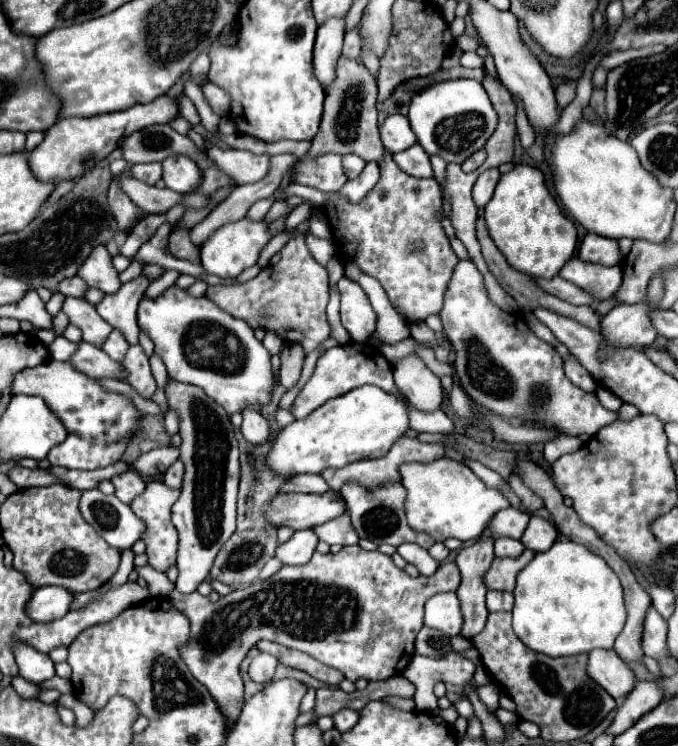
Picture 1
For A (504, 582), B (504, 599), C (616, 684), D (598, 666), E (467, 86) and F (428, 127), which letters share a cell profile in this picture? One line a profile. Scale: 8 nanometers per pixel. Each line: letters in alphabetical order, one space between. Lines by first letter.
A
B
C D
E F

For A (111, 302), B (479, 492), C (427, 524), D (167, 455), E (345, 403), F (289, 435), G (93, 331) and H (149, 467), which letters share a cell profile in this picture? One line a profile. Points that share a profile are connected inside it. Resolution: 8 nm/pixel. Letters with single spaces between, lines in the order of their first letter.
A
B C
D H
E F
G

